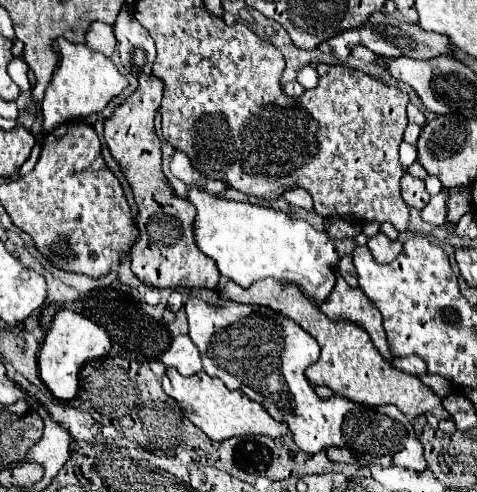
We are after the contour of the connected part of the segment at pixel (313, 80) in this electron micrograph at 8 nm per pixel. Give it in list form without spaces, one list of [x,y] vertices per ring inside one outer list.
[[[306,66],[298,72],[298,78],[296,78],[304,88],[314,88],[318,84],[318,74],[316,74],[316,68],[312,66]]]

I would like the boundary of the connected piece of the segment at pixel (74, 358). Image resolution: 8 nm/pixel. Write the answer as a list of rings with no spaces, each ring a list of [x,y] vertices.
[[[58,310],[40,348],[38,356],[40,378],[56,398],[72,400],[80,390],[80,370],[84,368],[84,364],[96,358],[104,358],[108,352],[110,338],[98,324],[94,324],[92,320],[74,310]]]

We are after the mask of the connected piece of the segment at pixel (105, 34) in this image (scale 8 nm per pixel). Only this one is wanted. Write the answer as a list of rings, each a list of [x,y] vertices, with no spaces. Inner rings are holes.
[[[92,22],[86,32],[86,46],[94,52],[102,52],[104,56],[112,56],[116,46],[116,36],[112,32],[112,26],[104,22]]]

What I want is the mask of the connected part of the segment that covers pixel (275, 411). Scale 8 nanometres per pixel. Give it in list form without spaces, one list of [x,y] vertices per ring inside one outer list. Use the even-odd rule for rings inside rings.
[[[198,298],[186,302],[186,316],[188,316],[188,336],[200,350],[204,372],[208,376],[220,378],[230,390],[240,390],[252,400],[260,402],[278,422],[286,422],[300,450],[316,454],[332,446],[338,446],[350,450],[364,464],[376,464],[382,468],[394,464],[416,472],[426,470],[422,444],[416,438],[410,420],[396,406],[362,406],[342,396],[332,396],[324,400],[314,392],[314,386],[308,382],[304,372],[310,364],[314,364],[320,358],[320,346],[292,318],[286,318],[274,312],[270,306],[262,306],[262,304],[238,304],[234,300],[226,300],[222,304],[208,304]]]

